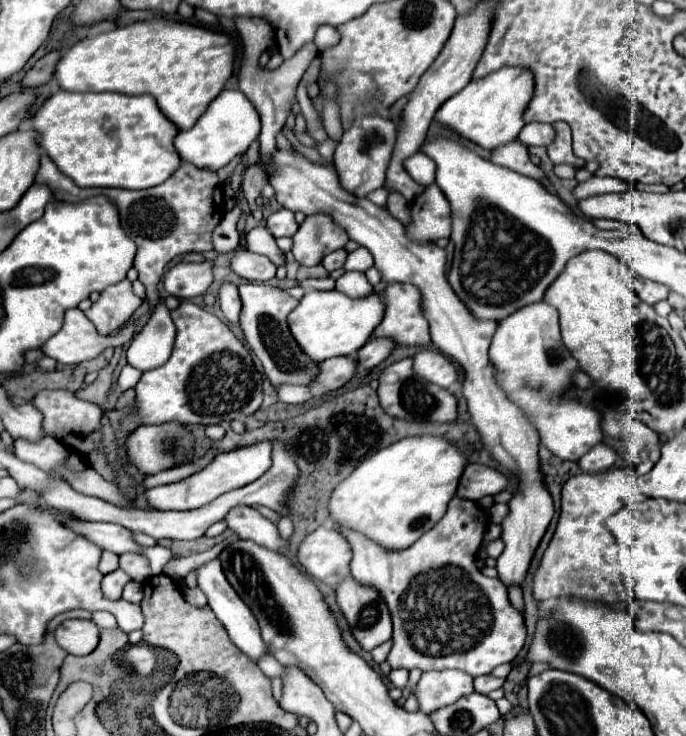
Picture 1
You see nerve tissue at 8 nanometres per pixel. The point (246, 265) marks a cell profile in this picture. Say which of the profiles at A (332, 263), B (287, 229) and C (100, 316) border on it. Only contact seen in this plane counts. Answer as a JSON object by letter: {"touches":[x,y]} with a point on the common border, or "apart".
{"A":"apart","B":"apart","C":"apart"}

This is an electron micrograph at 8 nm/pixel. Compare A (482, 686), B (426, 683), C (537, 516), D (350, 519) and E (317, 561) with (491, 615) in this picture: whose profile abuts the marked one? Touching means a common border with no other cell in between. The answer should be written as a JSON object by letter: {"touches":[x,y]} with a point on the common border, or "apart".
{"A":{"touches":[482,675]},"B":{"touches":[451,669]},"C":{"touches":[502,583]},"D":{"touches":[407,546]},"E":{"touches":[351,551]}}

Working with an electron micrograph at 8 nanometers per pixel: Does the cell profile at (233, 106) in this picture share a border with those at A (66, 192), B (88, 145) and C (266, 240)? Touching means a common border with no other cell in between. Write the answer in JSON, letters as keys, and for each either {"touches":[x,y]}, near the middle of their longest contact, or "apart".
{"A":{"touches":[198,168]},"B":{"touches":[175,148]},"C":"apart"}

